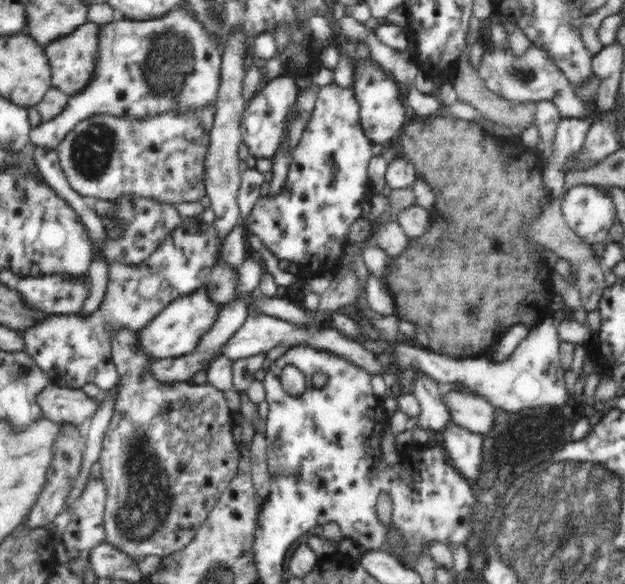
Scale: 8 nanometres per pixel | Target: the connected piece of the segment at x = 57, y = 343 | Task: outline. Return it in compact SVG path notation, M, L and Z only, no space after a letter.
M195 216L184 218L174 230L166 235L164 242L149 255L147 260L138 263L137 266L115 262L108 268L106 294L97 311L85 316L79 313L48 315L44 319L39 319L31 327L19 331L19 337L24 341L24 353L27 353L37 363L37 366L50 377L54 386L73 389L82 388L86 383L93 383L101 390L116 388L120 378L111 358L114 335L123 329L137 333L149 325L151 319L155 318L175 299L191 295L204 288L210 279L214 258L221 243L222 240L216 234L213 224L205 223Z

